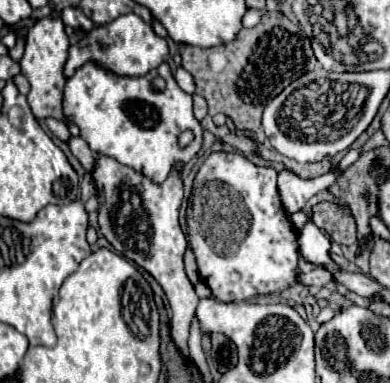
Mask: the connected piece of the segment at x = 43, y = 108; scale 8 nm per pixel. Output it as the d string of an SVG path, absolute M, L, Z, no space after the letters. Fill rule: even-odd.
M43 17L29 29L25 55L21 59L21 73L31 83L31 93L27 95L27 99L37 119L53 117L57 121L65 121L61 99L63 99L63 87L65 87L63 67L67 61L67 51L69 51L69 37L65 33L65 25L61 17Z

